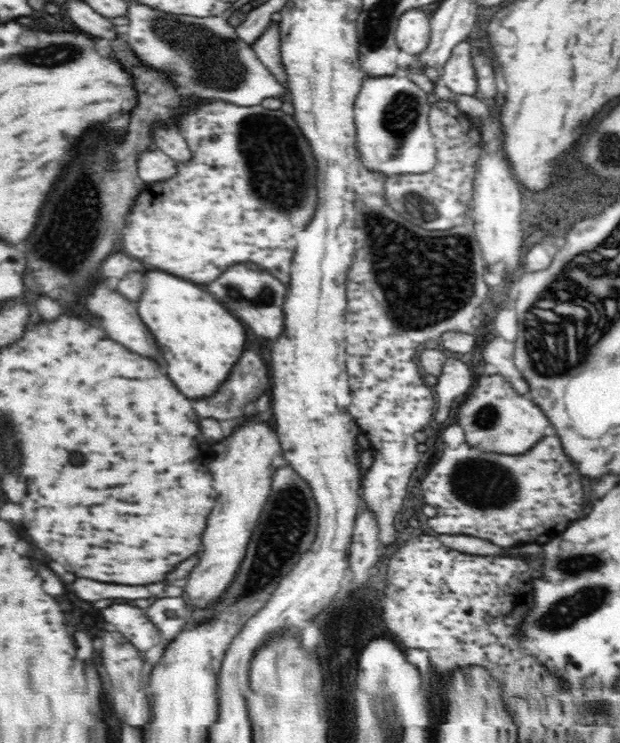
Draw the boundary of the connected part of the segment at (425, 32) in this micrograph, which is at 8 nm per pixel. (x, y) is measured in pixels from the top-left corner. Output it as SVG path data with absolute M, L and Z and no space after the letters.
M422 7L406 10L398 19L395 40L398 48L408 54L421 53L429 44L431 14Z

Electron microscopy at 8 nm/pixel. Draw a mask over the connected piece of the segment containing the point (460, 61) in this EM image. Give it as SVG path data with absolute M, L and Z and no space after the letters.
M468 40L452 48L450 58L443 66L440 76L450 91L468 95L477 94L478 77L472 60L472 47Z

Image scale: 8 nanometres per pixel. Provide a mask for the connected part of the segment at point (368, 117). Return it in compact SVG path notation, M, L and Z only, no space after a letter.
M402 73L364 77L354 103L361 165L386 177L430 171L437 158L437 141L430 134L429 108L427 92Z

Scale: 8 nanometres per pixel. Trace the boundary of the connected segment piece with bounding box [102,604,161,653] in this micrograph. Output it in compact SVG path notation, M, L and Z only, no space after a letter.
M112 604L102 610L104 618L110 624L116 624L116 628L138 646L138 650L144 653L152 646L160 642L160 630L150 622L146 612L132 604Z

